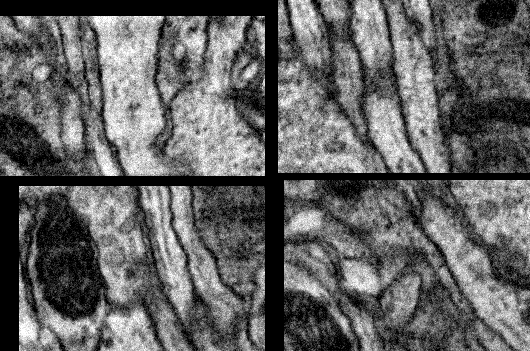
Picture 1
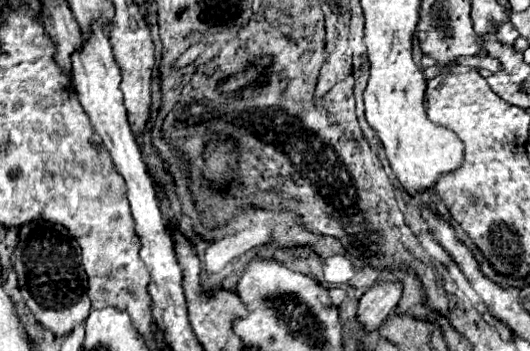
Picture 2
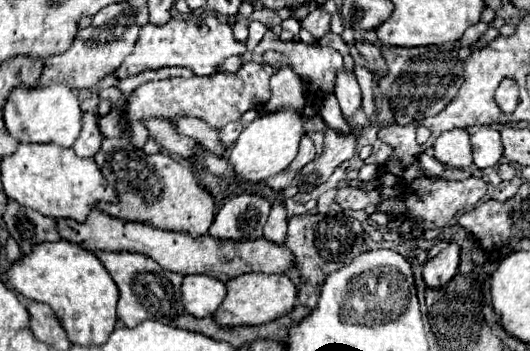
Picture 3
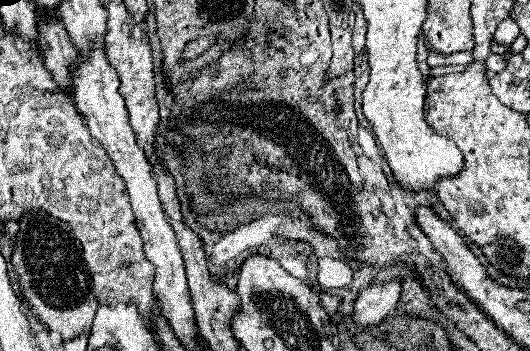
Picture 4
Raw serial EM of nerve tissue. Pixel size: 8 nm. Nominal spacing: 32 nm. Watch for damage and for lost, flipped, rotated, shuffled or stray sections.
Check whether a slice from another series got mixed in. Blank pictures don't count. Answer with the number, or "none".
3

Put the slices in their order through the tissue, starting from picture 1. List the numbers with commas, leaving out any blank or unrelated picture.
1, 4, 2

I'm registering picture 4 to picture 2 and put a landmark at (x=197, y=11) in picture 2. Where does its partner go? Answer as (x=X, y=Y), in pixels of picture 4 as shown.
(x=193, y=8)

